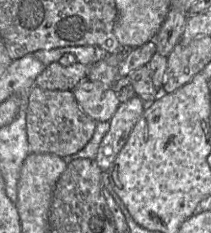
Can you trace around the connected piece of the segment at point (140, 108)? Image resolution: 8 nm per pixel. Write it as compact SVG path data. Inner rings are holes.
M137 95L120 103L109 120L110 128L102 138L95 161L102 171L107 171L125 145L134 125L146 108L146 103Z

